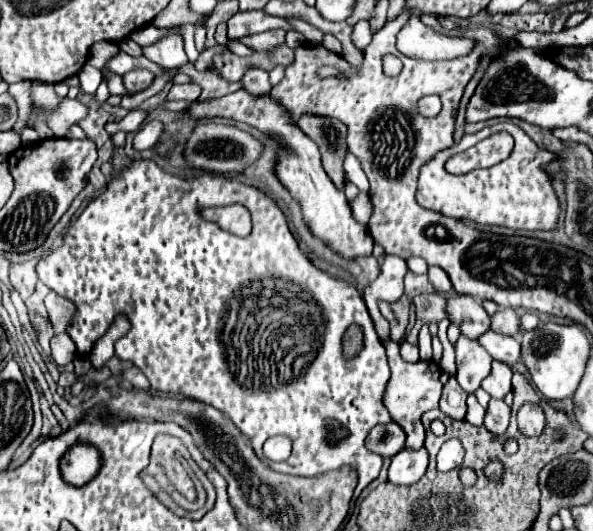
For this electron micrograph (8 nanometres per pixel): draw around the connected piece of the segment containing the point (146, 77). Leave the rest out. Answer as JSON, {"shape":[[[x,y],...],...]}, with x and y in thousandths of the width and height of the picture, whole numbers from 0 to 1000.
{"shape":[[[226,128],[226,132],[212,136],[206,147],[209,147],[212,169],[223,177],[223,173],[236,173],[236,169],[250,166],[256,158],[256,151],[260,151],[260,139],[253,132],[246,132],[246,128]]]}

